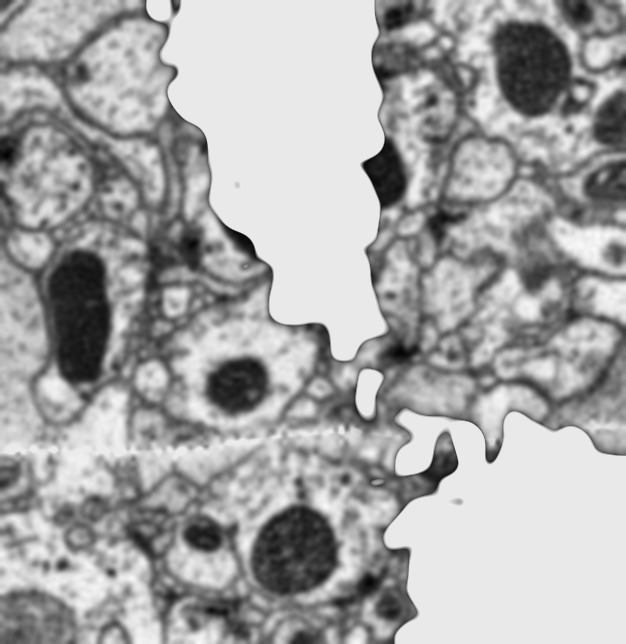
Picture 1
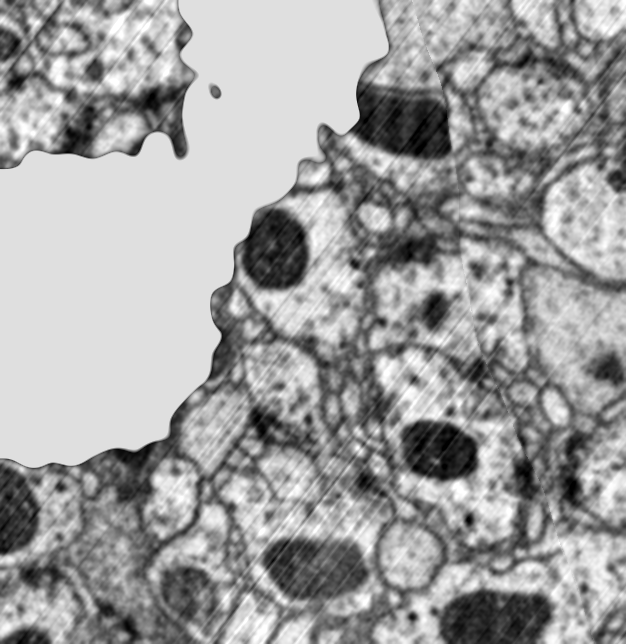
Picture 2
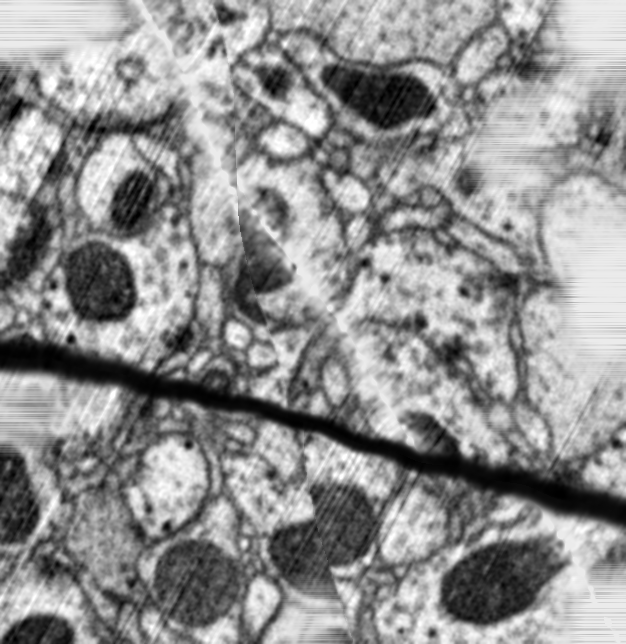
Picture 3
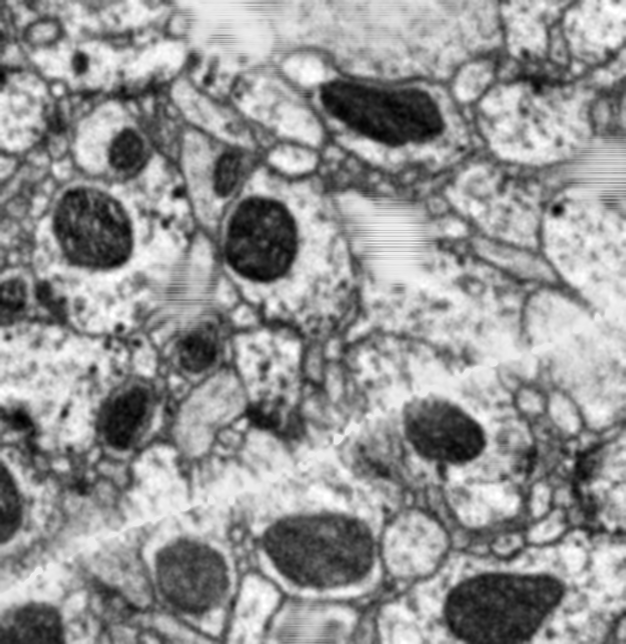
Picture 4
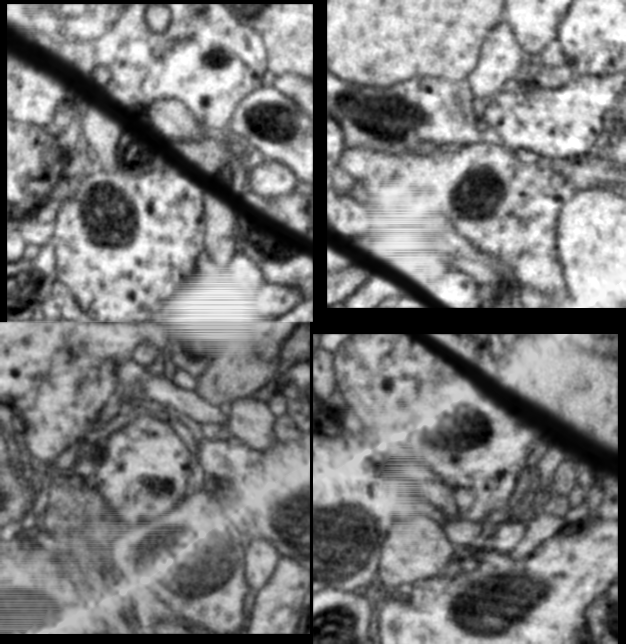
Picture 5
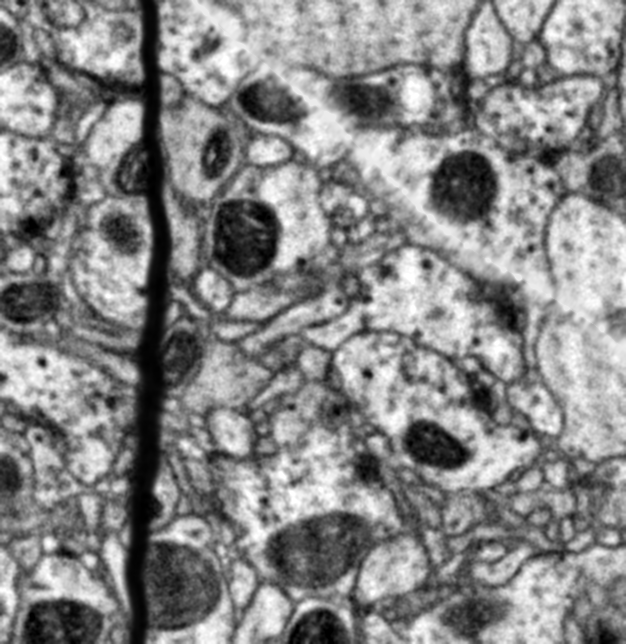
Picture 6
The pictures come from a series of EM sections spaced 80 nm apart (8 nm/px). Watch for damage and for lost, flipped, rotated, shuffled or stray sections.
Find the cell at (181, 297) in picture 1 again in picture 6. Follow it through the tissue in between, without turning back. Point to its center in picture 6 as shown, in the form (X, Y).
(345, 207)

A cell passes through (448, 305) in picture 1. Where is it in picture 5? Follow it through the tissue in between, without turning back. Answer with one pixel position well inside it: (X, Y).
(251, 420)

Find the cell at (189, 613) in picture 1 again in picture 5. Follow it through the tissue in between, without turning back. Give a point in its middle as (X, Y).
(29, 77)

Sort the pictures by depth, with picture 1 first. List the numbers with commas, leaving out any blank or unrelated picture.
1, 2, 4, 3, 5, 6

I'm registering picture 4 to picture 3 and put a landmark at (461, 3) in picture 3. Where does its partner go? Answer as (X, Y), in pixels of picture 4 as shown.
(464, 21)

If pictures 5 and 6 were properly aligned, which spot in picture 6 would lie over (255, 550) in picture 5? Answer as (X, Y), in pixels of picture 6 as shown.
(238, 583)

